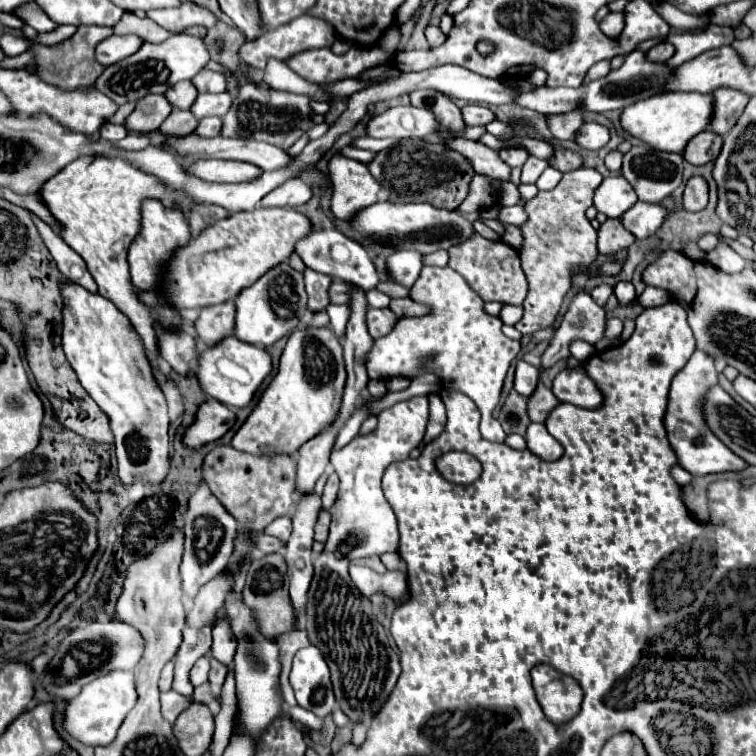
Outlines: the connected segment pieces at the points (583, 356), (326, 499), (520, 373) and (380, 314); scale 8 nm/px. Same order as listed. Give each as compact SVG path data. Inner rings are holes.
M573 341L571 343L571 355L577 359L577 361L587 361L591 357L591 353L595 353L595 347L585 343L585 341Z
M331 473L329 475L329 481L325 485L325 491L323 491L323 509L331 509L335 499L337 499L337 487L339 487L339 479L337 479L337 473Z
M519 359L517 361L517 371L515 371L515 389L521 395L529 397L537 389L537 383L539 383L539 369L525 363L523 359Z
M373 309L367 313L367 327L373 339L385 337L387 333L391 333L391 329L395 327L397 317L391 309Z

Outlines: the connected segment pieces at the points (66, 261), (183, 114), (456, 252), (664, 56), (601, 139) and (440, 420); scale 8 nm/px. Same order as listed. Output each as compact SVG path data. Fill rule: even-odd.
M31 213L31 217L33 217L33 223L35 223L39 235L43 237L43 243L47 245L49 253L53 255L59 271L61 271L69 281L85 287L87 291L97 291L97 285L95 285L93 277L89 275L85 261L83 261L75 251L71 251L71 247L63 243L63 239L59 237L59 233L53 231L53 229L49 229L49 225L47 225L45 221L41 221L41 219L39 219L37 215L33 215L33 213Z
M173 109L171 115L161 123L161 127L157 131L167 137L185 137L195 131L195 125L197 125L197 121L191 111Z
M475 233L471 235L471 239L449 249L449 267L461 273L469 287L483 301L503 301L509 305L521 305L527 295L527 281L519 265L519 255L505 241L489 241Z
M659 43L659 45L651 47L651 49L645 53L645 57L647 57L647 61L663 63L663 61L667 61L673 53L675 53L675 47L673 47L671 43Z
M583 123L575 137L575 143L581 149L589 149L589 151L601 149L607 141L609 141L609 131L607 131L607 127L599 125L599 123Z
M429 395L429 425L427 425L427 433L425 433L425 443L431 443L433 439L437 439L443 429L445 429L445 405L441 401L439 395Z

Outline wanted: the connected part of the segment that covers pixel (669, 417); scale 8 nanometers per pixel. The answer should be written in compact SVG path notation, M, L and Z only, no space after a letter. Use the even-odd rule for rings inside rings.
M695 351L689 359L689 363L673 377L673 383L669 389L669 405L665 413L665 429L669 443L677 455L677 461L683 469L687 469L691 475L707 475L707 473L721 473L721 471L739 471L745 467L745 461L737 457L731 449L727 449L723 443L719 443L717 437L709 431L707 423L701 415L701 399L703 393L717 383L717 371L713 367L713 357Z

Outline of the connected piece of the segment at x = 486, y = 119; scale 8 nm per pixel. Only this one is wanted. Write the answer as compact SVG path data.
M467 105L467 107L461 109L461 113L463 113L465 125L469 125L469 127L473 127L473 125L483 125L485 127L487 123L491 123L495 119L495 115L483 105Z

